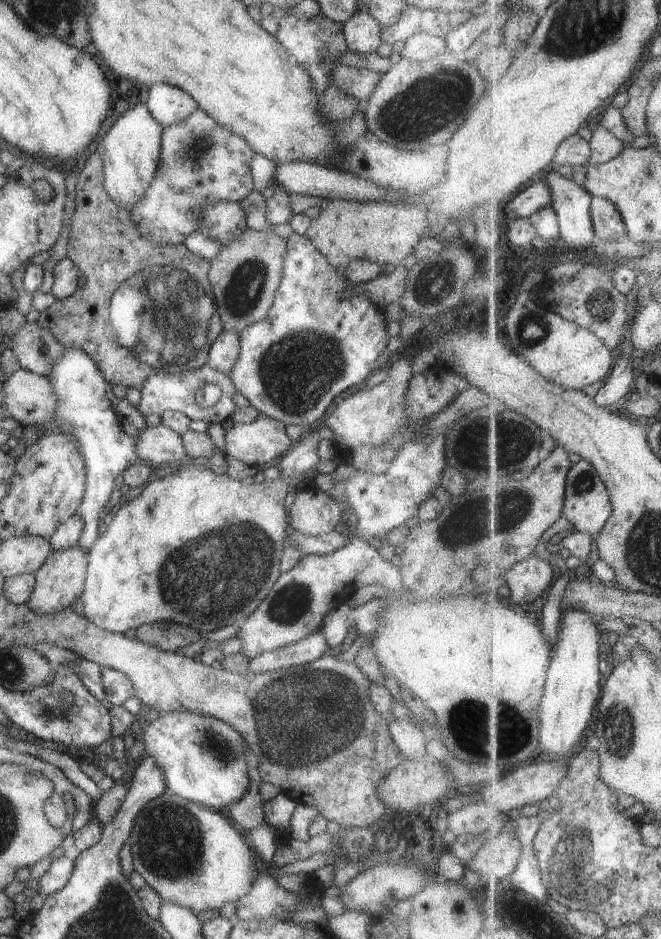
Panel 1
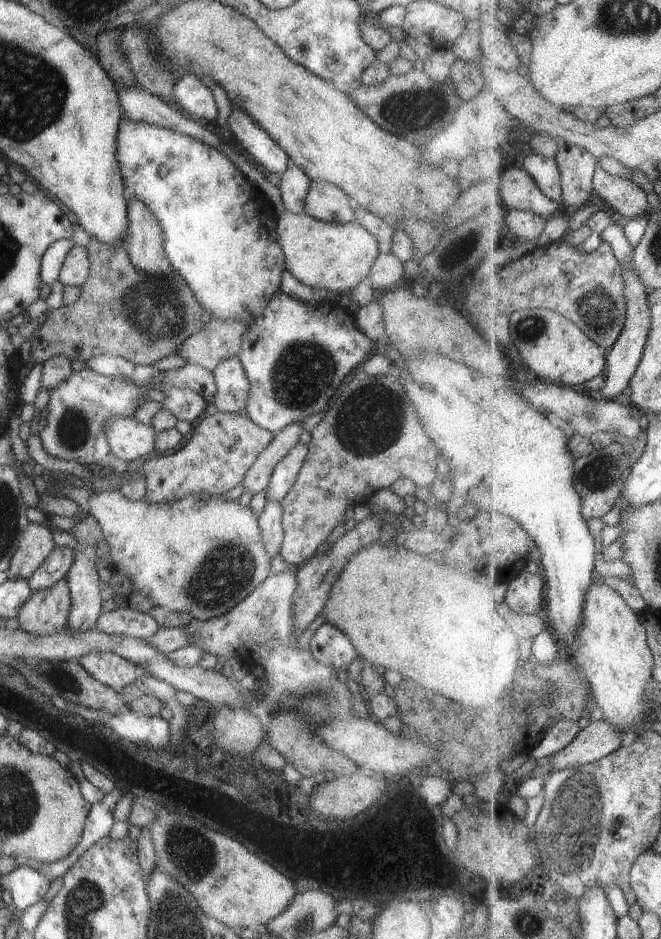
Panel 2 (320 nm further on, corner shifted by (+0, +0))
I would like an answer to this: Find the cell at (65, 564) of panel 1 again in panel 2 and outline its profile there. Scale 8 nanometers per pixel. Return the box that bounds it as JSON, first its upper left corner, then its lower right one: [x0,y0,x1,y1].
[14,578,70,635]

